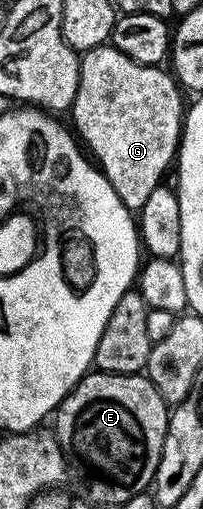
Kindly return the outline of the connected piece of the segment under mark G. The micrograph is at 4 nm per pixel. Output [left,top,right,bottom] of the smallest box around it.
[69,45,185,213]

